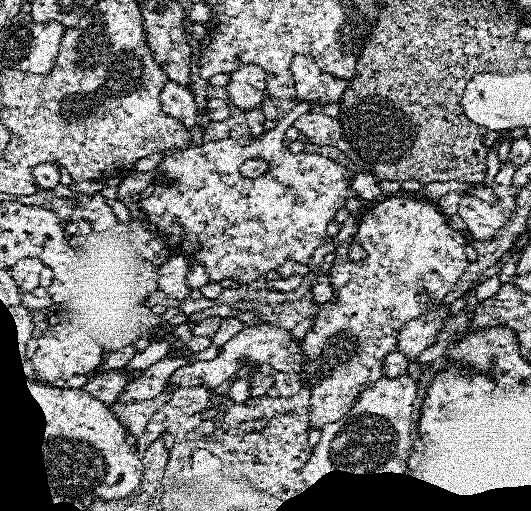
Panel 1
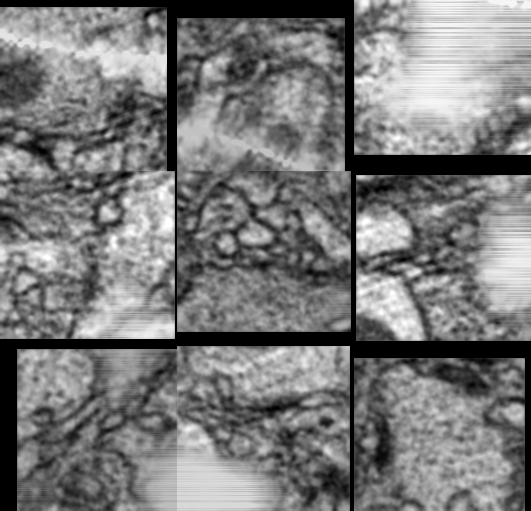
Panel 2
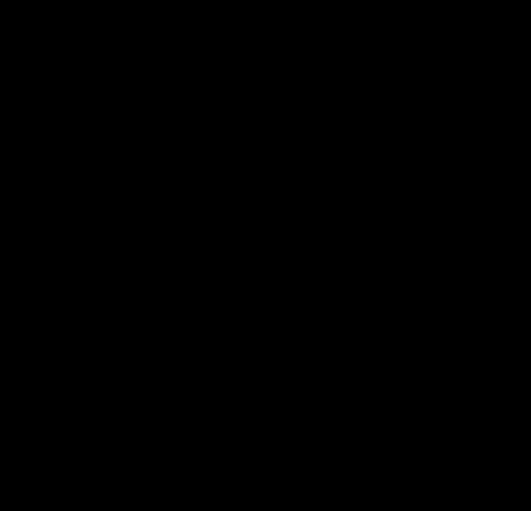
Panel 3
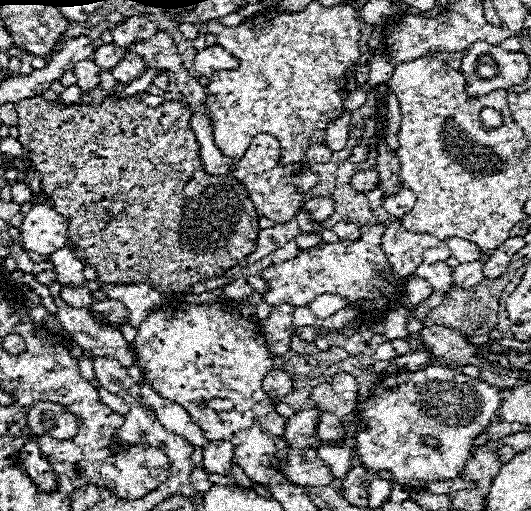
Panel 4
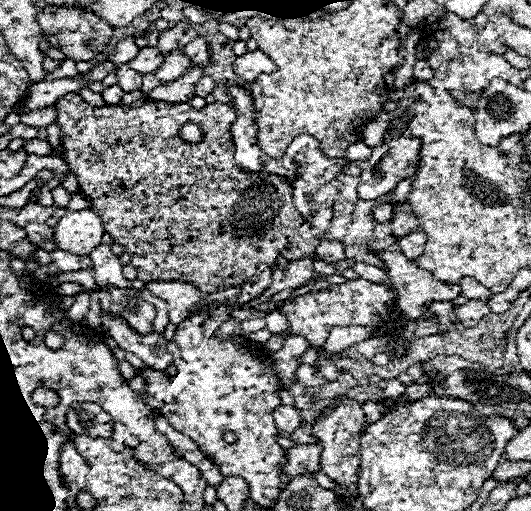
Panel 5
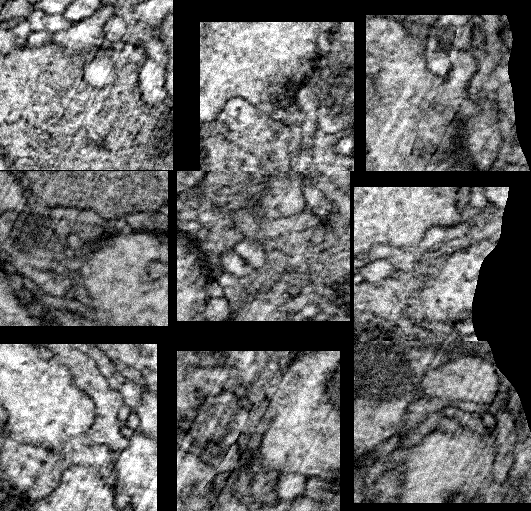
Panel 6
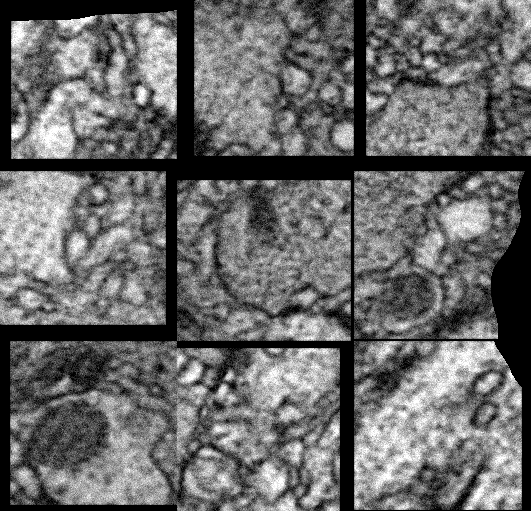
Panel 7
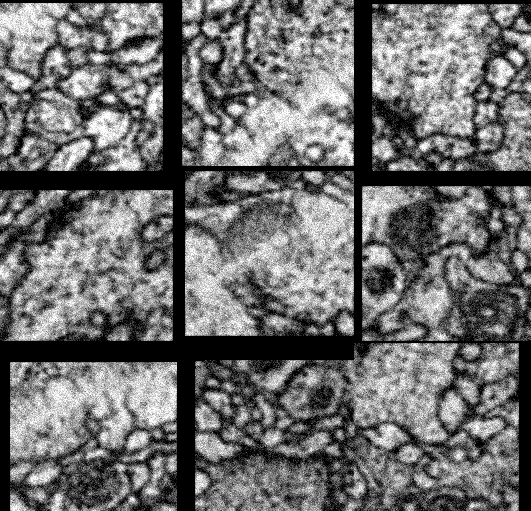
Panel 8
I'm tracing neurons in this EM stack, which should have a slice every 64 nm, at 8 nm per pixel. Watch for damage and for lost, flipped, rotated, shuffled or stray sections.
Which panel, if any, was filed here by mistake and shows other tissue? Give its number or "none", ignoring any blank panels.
none

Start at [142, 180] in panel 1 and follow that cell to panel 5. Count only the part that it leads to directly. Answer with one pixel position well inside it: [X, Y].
[416, 289]

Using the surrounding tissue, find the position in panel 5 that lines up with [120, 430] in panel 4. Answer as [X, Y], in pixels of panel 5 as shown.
[130, 461]

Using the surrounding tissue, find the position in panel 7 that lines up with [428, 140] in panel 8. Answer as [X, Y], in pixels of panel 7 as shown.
[226, 151]

